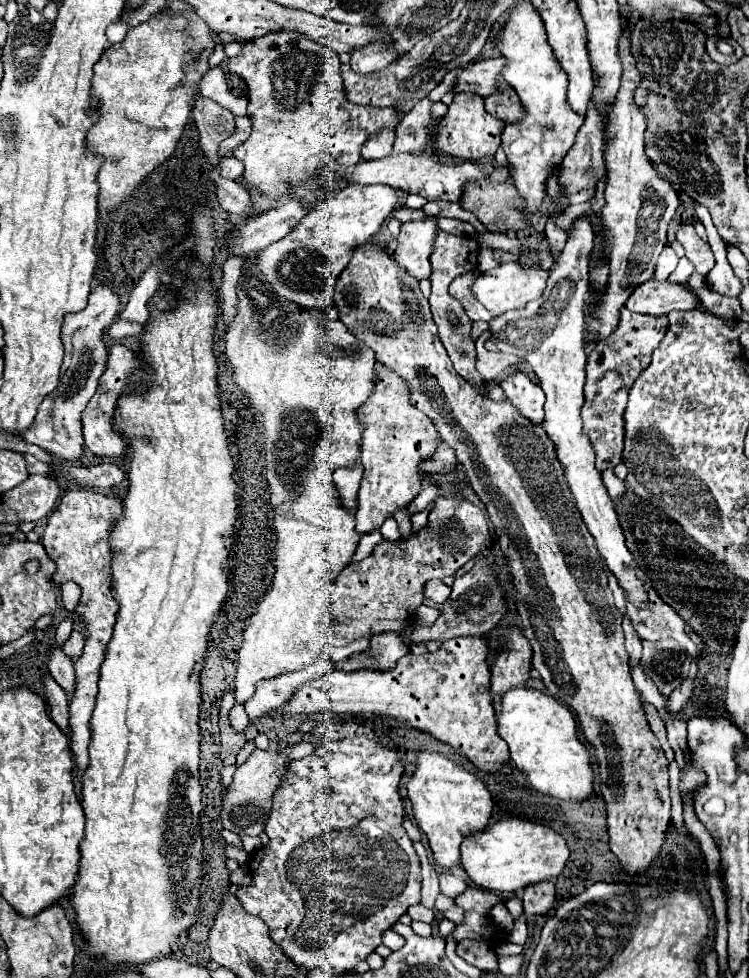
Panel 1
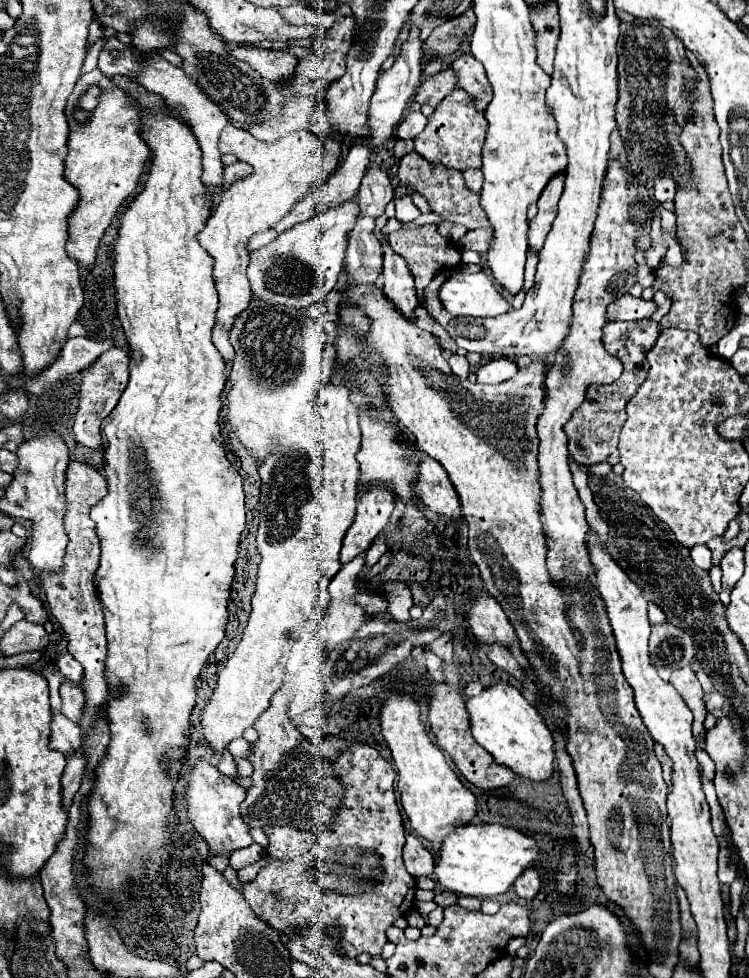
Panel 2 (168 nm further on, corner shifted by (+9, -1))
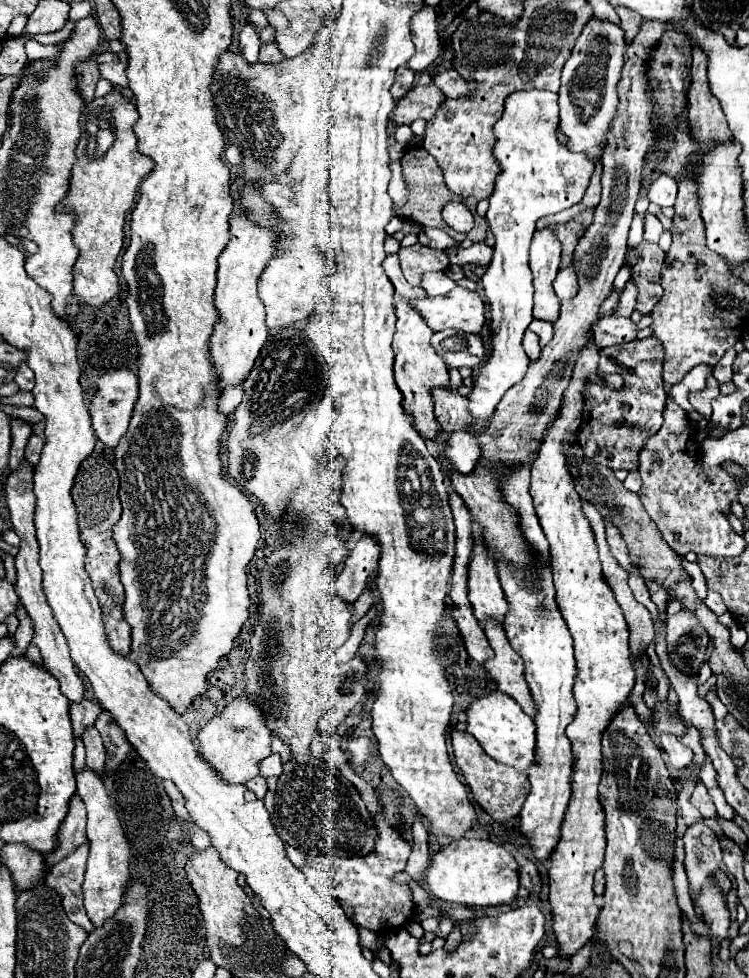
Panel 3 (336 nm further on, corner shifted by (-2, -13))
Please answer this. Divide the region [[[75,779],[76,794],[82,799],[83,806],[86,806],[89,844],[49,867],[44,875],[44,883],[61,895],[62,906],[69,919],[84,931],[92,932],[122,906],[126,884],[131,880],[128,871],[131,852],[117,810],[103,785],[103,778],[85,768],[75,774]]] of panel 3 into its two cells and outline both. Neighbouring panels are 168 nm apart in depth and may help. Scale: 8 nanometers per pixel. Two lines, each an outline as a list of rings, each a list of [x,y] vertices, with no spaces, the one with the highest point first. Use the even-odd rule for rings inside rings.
[[[85,770],[75,774],[76,794],[82,799],[87,812],[87,838],[89,855],[83,884],[83,905],[94,928],[98,928],[113,916],[123,903],[126,884],[130,882],[130,847],[124,836],[117,810],[103,785],[103,778],[95,771]]]
[[[87,846],[68,854],[66,858],[49,867],[47,874],[44,875],[44,883],[61,895],[62,906],[65,907],[69,919],[84,931],[92,932],[94,924],[83,905],[83,884],[88,855]]]

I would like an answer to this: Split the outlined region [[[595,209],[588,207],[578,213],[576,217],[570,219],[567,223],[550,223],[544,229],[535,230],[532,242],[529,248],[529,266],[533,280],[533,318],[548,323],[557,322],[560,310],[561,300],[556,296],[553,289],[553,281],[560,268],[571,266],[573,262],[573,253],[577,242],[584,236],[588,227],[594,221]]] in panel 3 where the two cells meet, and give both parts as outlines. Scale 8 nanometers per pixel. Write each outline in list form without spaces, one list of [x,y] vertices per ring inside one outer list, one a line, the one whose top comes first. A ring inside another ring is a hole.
[[[588,207],[567,223],[550,223],[550,225],[546,225],[545,228],[551,229],[555,234],[555,238],[559,239],[562,244],[561,268],[571,266],[577,242],[580,241],[590,224],[593,223],[594,212],[594,208]]]
[[[551,229],[535,230],[529,248],[529,266],[533,280],[533,318],[557,322],[561,300],[553,289],[553,281],[561,268],[562,244]]]

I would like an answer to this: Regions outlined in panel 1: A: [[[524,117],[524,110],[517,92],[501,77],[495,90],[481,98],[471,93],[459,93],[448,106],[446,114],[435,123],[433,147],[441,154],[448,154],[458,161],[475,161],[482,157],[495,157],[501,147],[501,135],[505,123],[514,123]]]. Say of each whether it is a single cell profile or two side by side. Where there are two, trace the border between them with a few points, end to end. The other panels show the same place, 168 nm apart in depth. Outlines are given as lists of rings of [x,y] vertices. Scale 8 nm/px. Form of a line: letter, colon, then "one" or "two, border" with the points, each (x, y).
A: two, border (483, 99), (485, 110), (504, 123)

